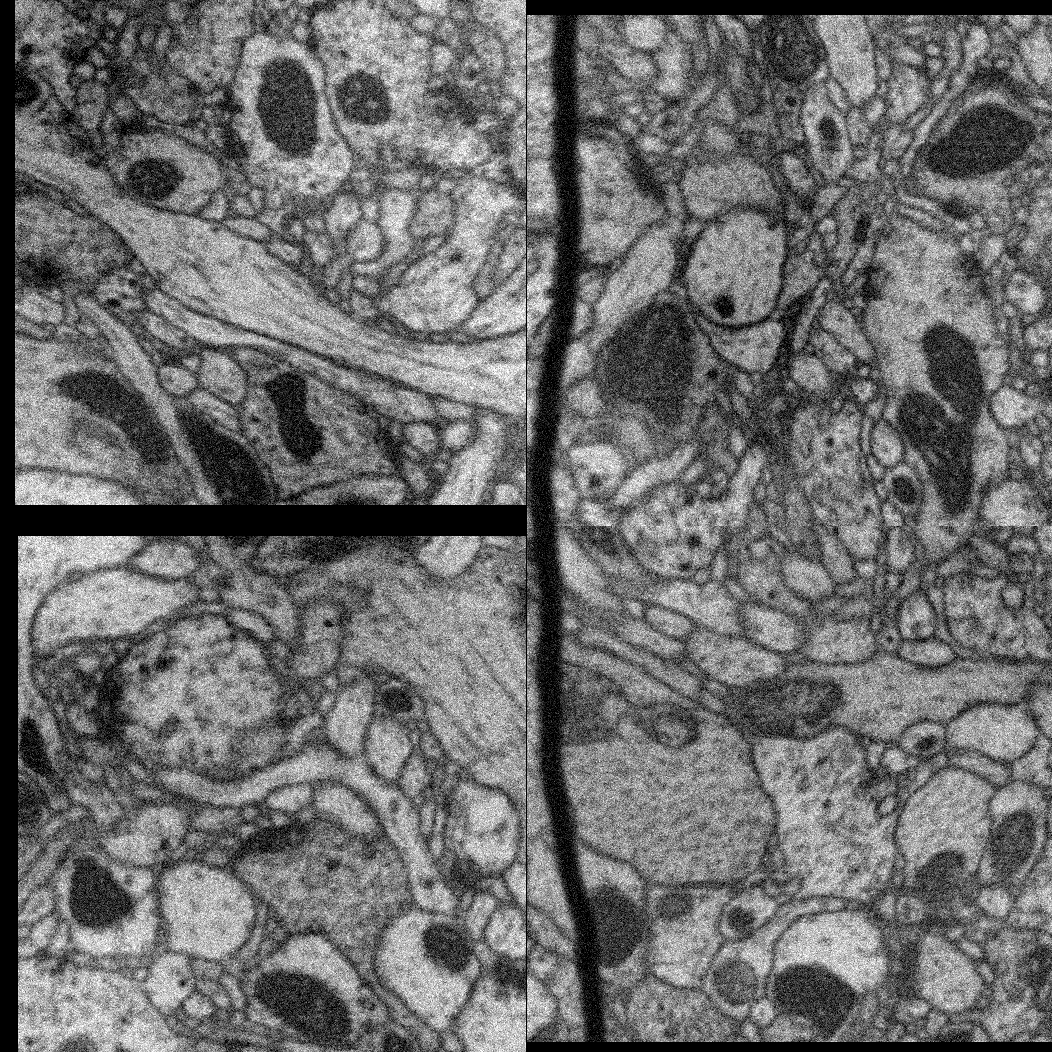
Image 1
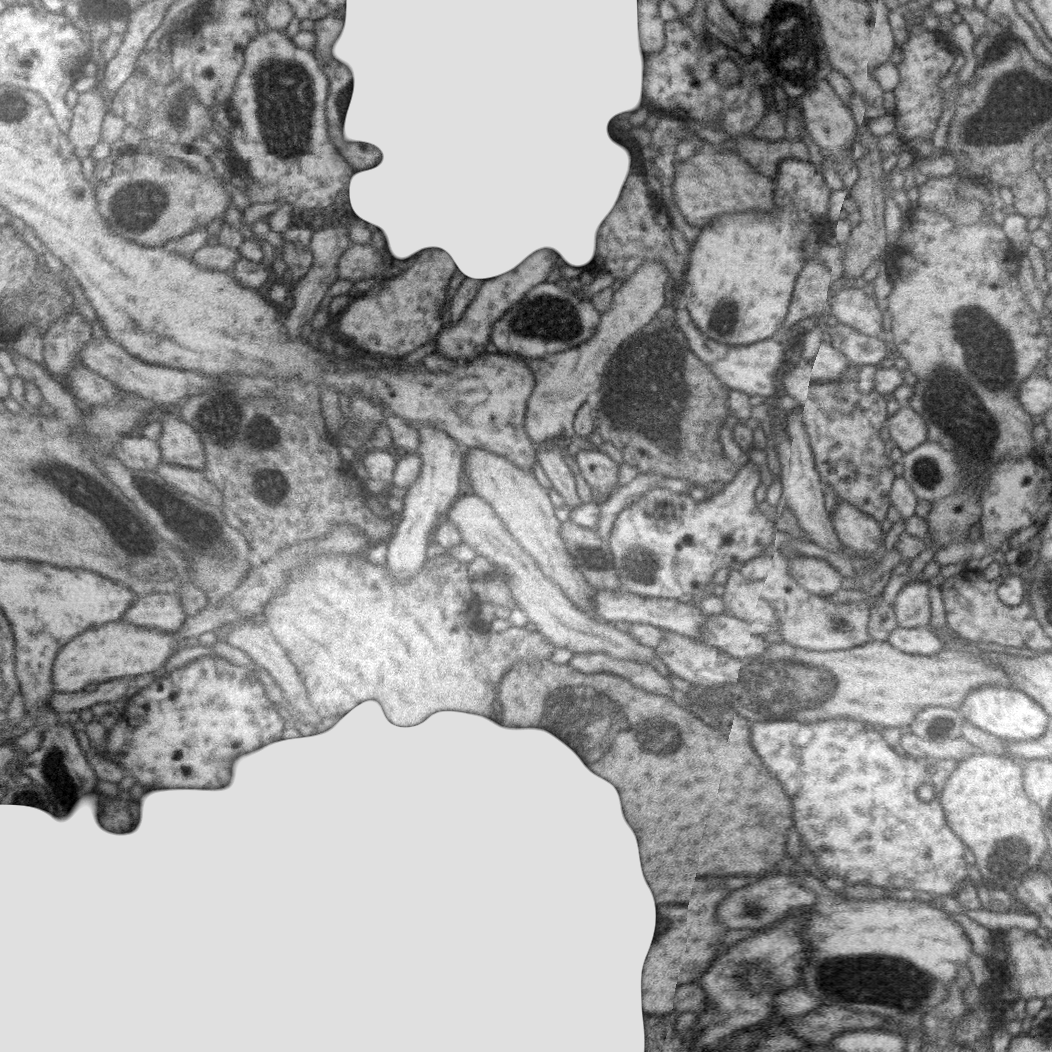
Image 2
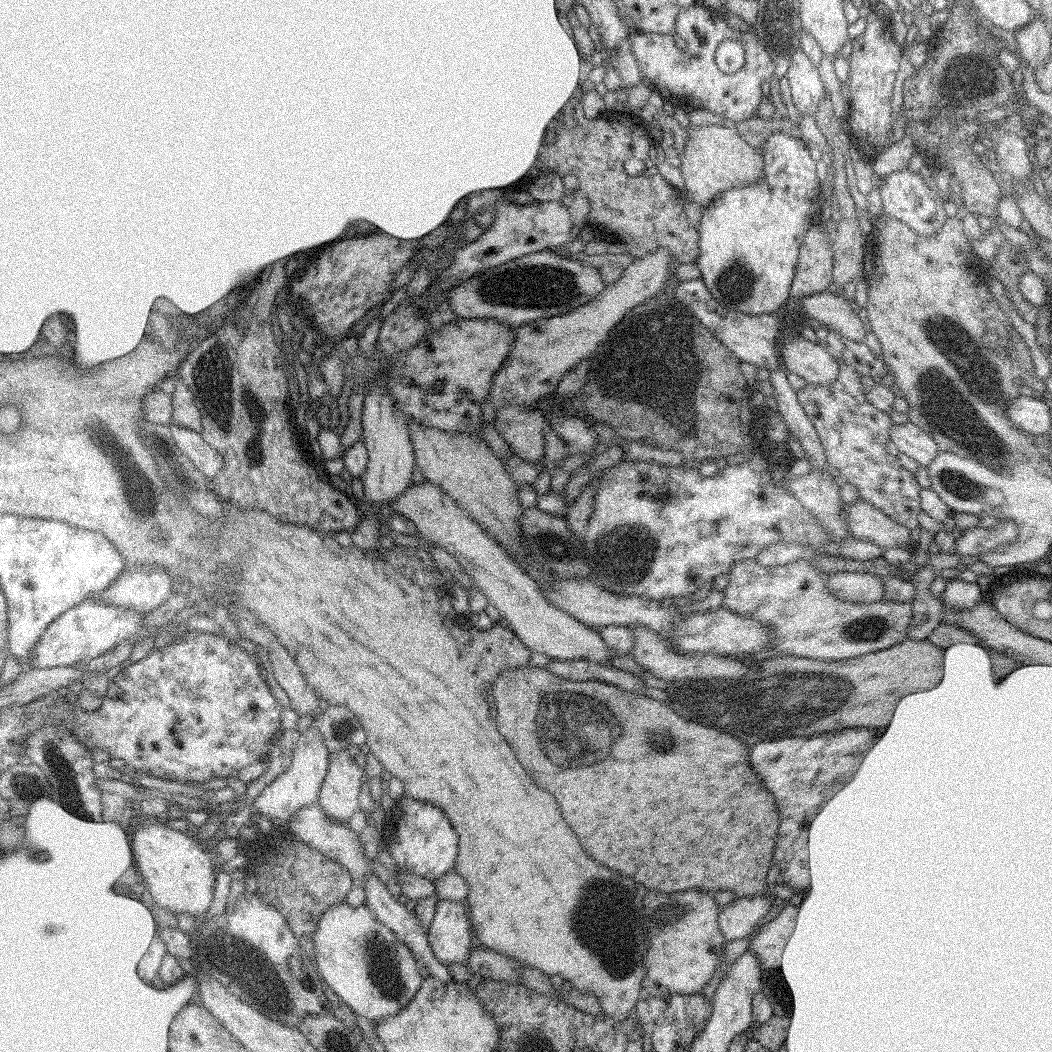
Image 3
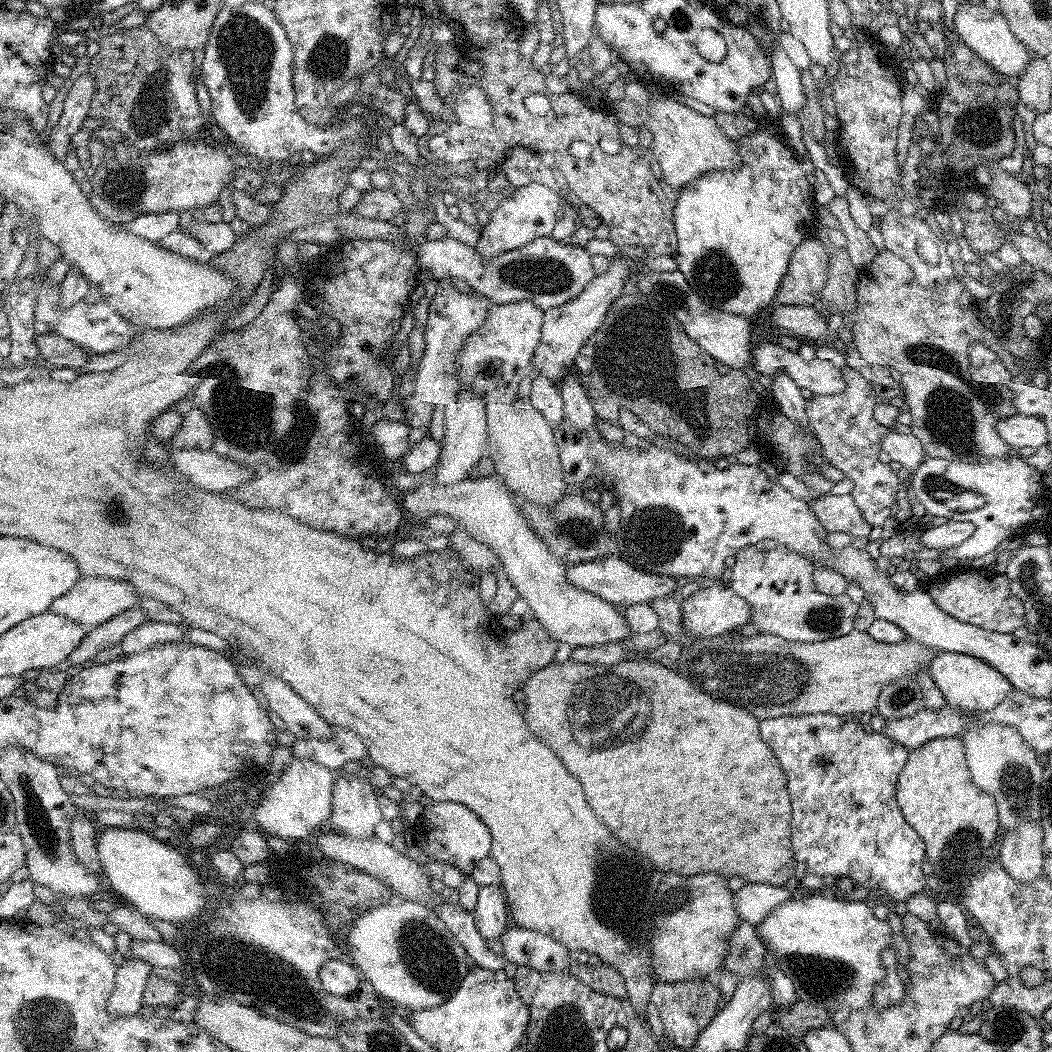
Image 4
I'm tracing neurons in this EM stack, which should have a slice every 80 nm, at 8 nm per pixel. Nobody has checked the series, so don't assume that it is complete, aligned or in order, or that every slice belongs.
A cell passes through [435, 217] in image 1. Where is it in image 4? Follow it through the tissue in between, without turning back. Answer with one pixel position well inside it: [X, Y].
[383, 204]

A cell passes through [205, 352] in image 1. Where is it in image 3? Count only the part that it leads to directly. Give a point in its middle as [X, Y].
[186, 410]

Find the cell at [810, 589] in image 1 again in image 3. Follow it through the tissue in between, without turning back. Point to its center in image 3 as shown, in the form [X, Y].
[855, 587]

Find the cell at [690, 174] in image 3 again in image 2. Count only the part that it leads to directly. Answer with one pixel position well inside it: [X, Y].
[712, 182]

